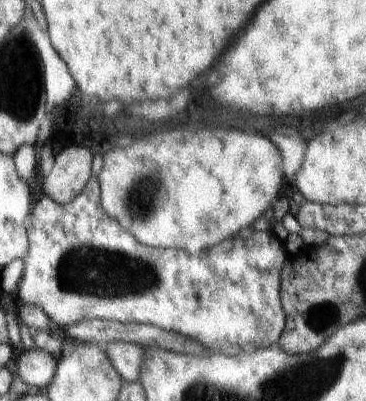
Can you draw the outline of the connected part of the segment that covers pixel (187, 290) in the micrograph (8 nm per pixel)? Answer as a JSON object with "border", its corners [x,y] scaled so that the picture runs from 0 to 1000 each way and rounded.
{"border":[[[249,436],[230,466],[230,474],[194,504],[158,509],[115,491],[101,511],[93,511],[82,536],[82,556],[74,571],[77,628],[63,651],[63,691],[52,708],[52,728],[44,733],[49,758],[77,756],[109,766],[109,773],[148,805],[164,813],[205,813],[219,803],[251,798],[254,793],[284,793],[322,803],[372,803],[377,808],[415,808],[432,818],[462,823],[514,843],[536,843],[544,855],[563,865],[568,883],[609,883],[617,888],[672,888],[686,878],[713,868],[754,863],[765,835],[779,815],[779,783],[765,753],[768,673],[781,661],[784,633],[776,628],[776,601],[765,596],[743,574],[689,576],[683,591],[634,591],[617,596],[612,606],[579,611],[552,636],[563,641],[568,666],[536,666],[536,631],[514,636],[503,621],[426,621],[383,608],[355,581],[339,576],[333,566],[279,524],[273,509],[270,454],[262,436]]]}

